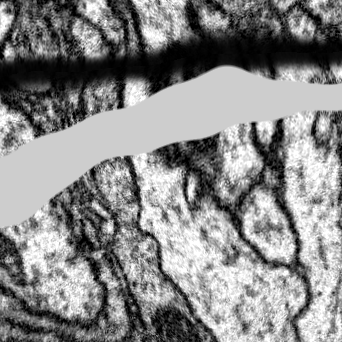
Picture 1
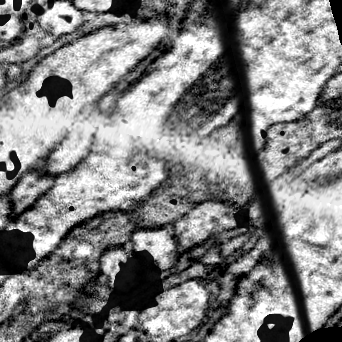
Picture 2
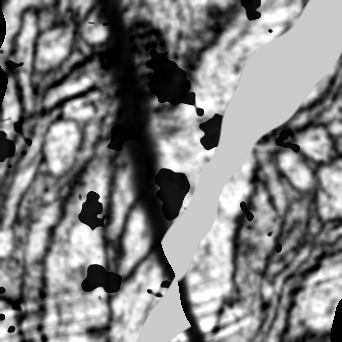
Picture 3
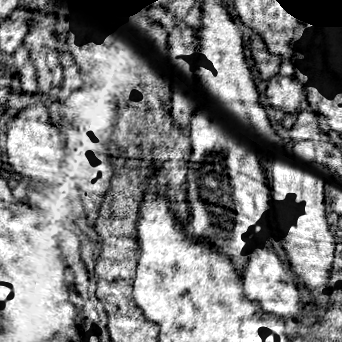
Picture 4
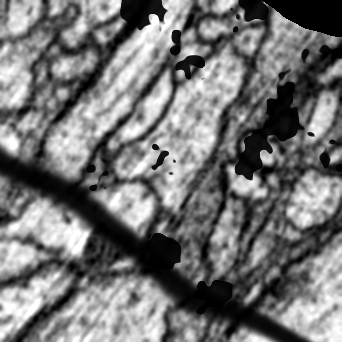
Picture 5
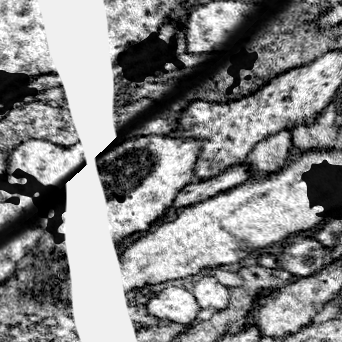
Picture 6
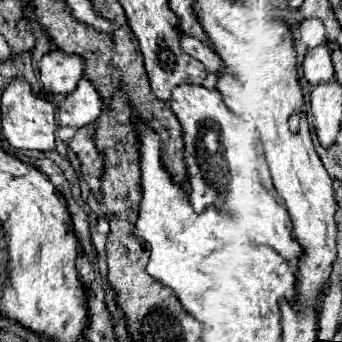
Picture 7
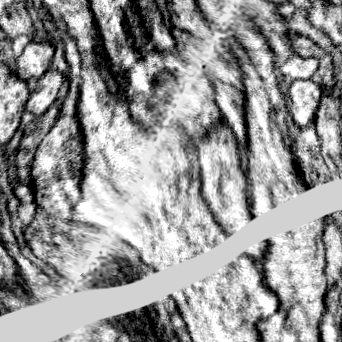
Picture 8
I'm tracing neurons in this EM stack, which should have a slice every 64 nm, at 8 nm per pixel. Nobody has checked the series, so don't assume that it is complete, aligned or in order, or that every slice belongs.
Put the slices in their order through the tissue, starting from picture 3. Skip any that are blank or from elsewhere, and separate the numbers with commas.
3, 8, 1, 7, 4, 6, 2, 5

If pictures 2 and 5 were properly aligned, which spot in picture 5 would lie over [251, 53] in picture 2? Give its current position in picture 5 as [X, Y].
[84, 318]

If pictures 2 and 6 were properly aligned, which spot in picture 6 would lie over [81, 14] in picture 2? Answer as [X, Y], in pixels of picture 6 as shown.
[194, 294]

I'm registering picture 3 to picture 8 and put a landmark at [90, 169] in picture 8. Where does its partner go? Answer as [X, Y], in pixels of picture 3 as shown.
[225, 245]

